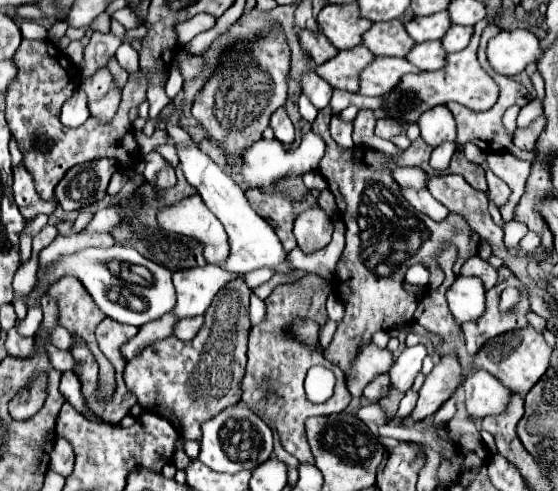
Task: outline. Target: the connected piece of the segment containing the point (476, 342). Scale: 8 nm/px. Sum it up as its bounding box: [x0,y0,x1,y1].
[462,275,532,355]

